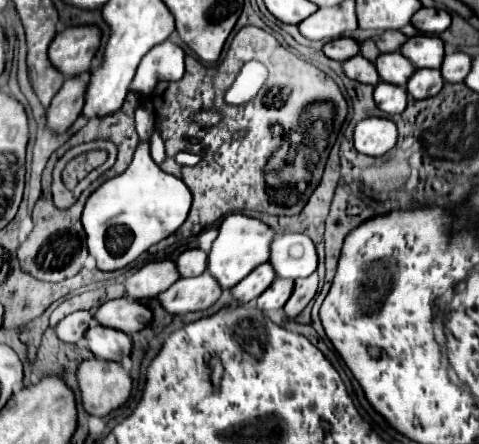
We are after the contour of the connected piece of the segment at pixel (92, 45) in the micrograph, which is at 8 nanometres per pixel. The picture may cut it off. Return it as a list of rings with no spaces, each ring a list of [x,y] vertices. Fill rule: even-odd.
[[[72,27],[54,37],[48,49],[48,57],[62,75],[86,77],[98,47],[100,31],[96,27]]]

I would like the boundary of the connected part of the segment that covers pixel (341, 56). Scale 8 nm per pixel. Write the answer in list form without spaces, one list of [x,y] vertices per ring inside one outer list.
[[[340,37],[340,39],[332,39],[328,41],[324,47],[322,47],[324,55],[334,59],[334,61],[344,61],[344,59],[350,59],[354,55],[358,55],[358,43],[354,39],[348,39],[348,37]]]

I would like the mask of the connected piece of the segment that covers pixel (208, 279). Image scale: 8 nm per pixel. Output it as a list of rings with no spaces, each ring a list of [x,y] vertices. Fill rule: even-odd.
[[[204,271],[198,277],[178,279],[178,283],[162,291],[156,299],[170,315],[176,315],[176,313],[208,309],[218,301],[220,295],[222,289],[218,287],[216,279],[208,271]]]

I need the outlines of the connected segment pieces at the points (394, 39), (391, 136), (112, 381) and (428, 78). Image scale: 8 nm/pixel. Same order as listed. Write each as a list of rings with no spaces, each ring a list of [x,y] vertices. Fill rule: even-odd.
[[[384,31],[376,39],[376,47],[380,49],[380,53],[392,53],[392,51],[398,51],[398,47],[404,41],[406,41],[406,35],[402,35],[400,31]]]
[[[366,117],[354,127],[354,147],[358,153],[380,157],[396,143],[396,125],[384,117]]]
[[[86,359],[78,365],[76,379],[84,411],[96,417],[104,417],[112,409],[124,405],[132,389],[128,371],[114,361]]]
[[[416,69],[406,85],[406,91],[414,99],[428,99],[428,97],[434,97],[442,89],[442,85],[444,85],[444,79],[438,69],[430,69],[430,71]]]

